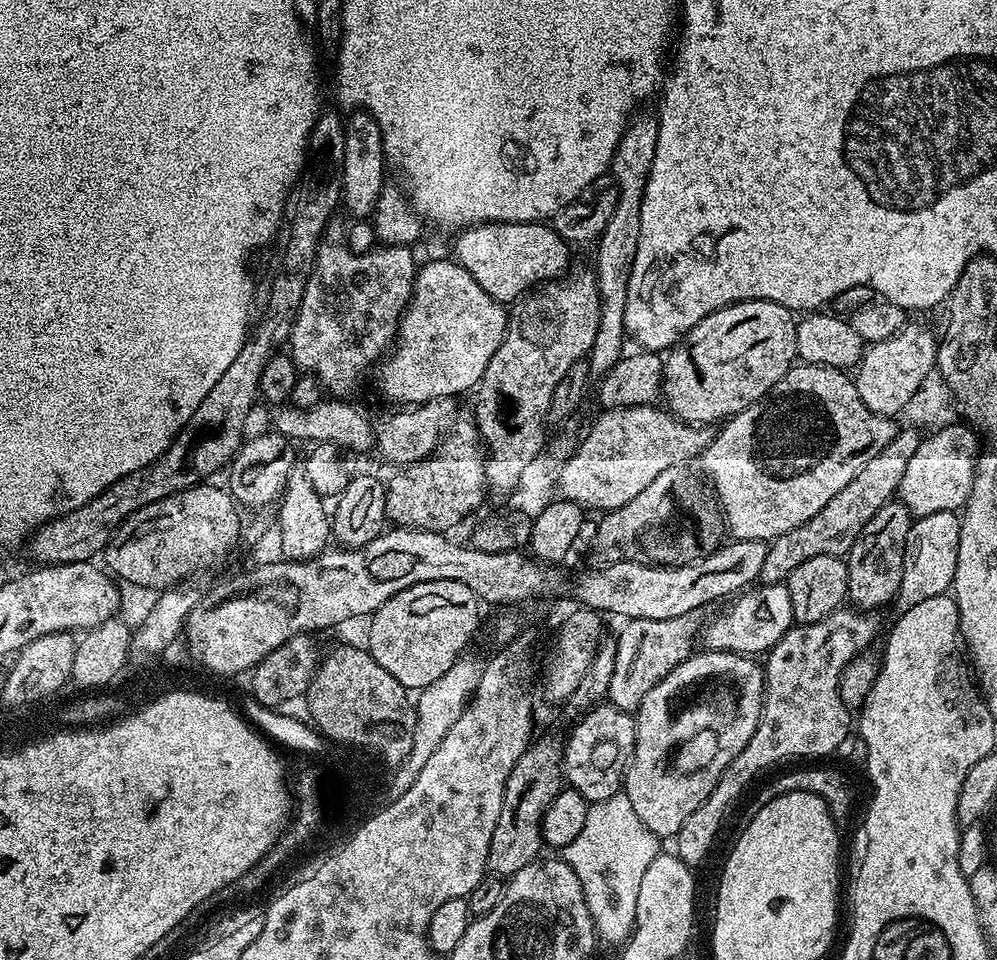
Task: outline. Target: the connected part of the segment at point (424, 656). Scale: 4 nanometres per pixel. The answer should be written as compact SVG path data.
M435 580L434 582L416 583L414 586L400 591L394 598L388 599L379 610L372 614L368 622L370 626L368 628L368 644L366 643L367 651L370 652L374 660L378 662L388 674L394 675L394 678L403 684L404 688L412 692L418 692L420 689L436 682L438 678L453 665L453 662L461 657L463 653L461 651L467 646L478 628L478 620L480 618L479 607L481 608L479 597L476 597L468 586L463 586L460 582L454 582L453 580Z

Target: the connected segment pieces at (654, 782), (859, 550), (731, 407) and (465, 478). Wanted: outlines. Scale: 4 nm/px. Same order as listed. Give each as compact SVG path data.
M697 651L674 666L674 670L642 698L634 713L636 745L624 773L622 794L630 798L630 806L634 806L638 818L642 818L642 826L655 836L675 838L678 830L682 830L682 822L710 798L710 790L714 790L726 766L742 754L746 742L754 736L764 705L764 669L752 660L755 659L743 652Z
M890 502L866 522L862 534L848 551L846 563L848 565L848 600L857 609L877 610L886 604L891 605L900 595L902 582L902 562L904 561L904 547L906 534L910 534L913 515L906 505Z
M739 300L737 304L728 304L722 310L712 312L698 326L694 326L684 335L684 339L679 344L672 345L667 349L664 361L664 387L662 389L662 400L666 405L667 411L676 417L677 420L683 420L688 424L699 426L712 426L717 422L723 422L731 417L736 416L742 410L746 410L752 404L759 404L767 396L768 391L772 389L785 374L788 369L793 367L797 359L796 352L796 325L793 313L784 308L781 304L775 304L769 300Z
M457 419L441 435L436 448L428 456L398 471L400 473L392 481L390 479L387 481L386 517L393 525L448 534L451 533L451 528L458 527L483 502L488 486L486 466L484 465L486 452L482 447L475 419L459 420Z

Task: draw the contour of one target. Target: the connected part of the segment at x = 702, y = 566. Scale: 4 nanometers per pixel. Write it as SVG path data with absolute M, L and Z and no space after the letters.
M732 540L721 543L720 547L689 564L663 567L658 564L639 564L638 562L614 562L603 566L588 566L585 572L576 576L576 596L585 609L595 609L600 614L613 612L628 620L642 618L678 618L687 612L700 612L703 604L712 604L715 600L727 601L745 591L760 580L762 562L766 562L768 544L763 540Z

